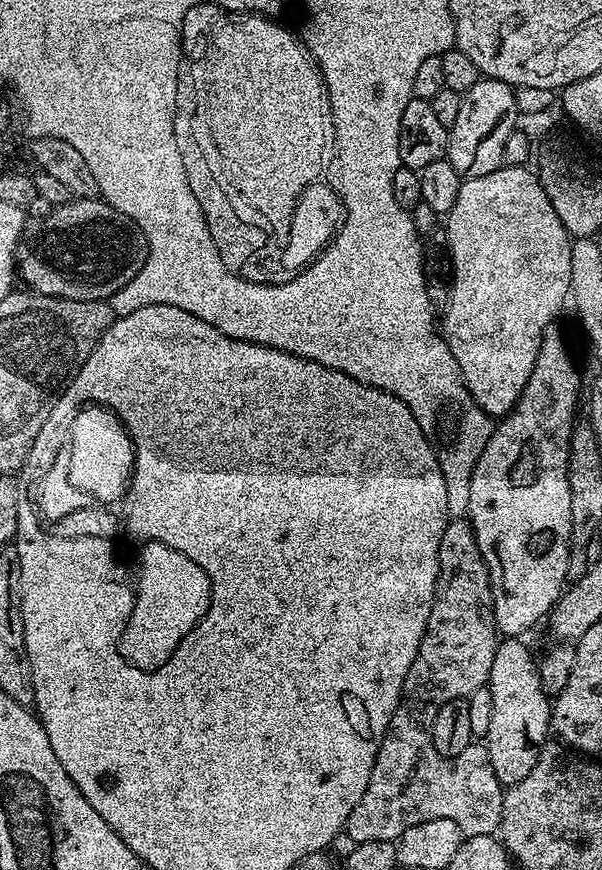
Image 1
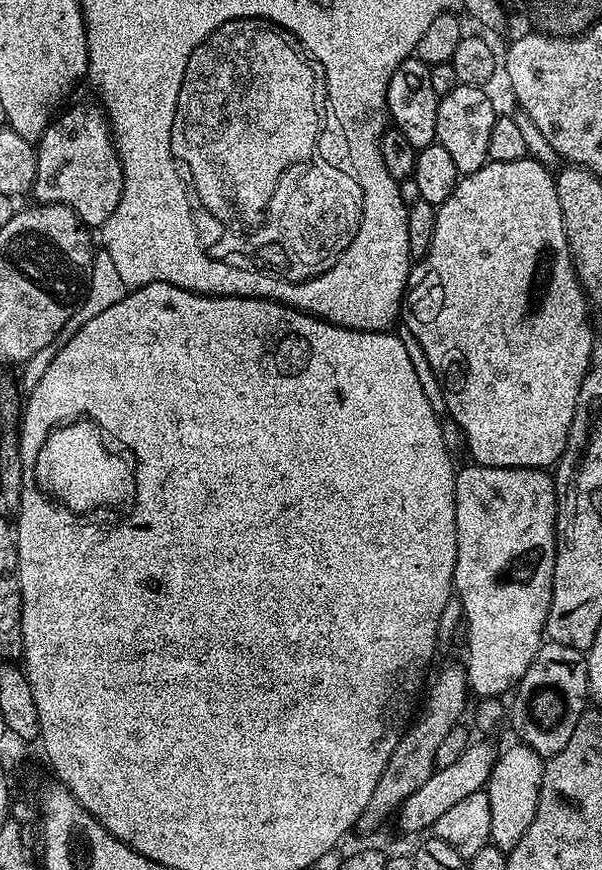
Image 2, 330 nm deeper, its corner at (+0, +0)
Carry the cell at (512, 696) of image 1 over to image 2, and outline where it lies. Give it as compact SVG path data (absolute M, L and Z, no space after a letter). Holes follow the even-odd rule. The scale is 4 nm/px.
M516 742L513 745L513 748L497 755L496 765L486 785L490 798L490 844L505 854L518 846L522 834L530 830L530 822L534 822L534 810L538 810L538 794L542 790L545 762L545 757L530 750L525 744Z

